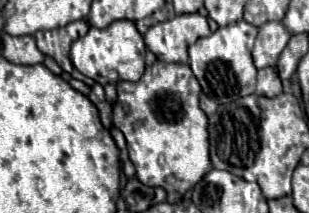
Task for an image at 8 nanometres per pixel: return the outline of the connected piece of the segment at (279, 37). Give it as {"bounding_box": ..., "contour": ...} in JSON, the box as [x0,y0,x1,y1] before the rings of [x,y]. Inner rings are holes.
{"bounding_box":[252,21,290,69],"contour":[[[270,21],[266,25],[260,25],[258,37],[256,37],[256,43],[254,43],[254,49],[252,49],[254,65],[258,69],[274,67],[276,61],[278,61],[278,55],[286,47],[288,39],[290,39],[290,33],[286,31],[286,27],[282,23]]]}

